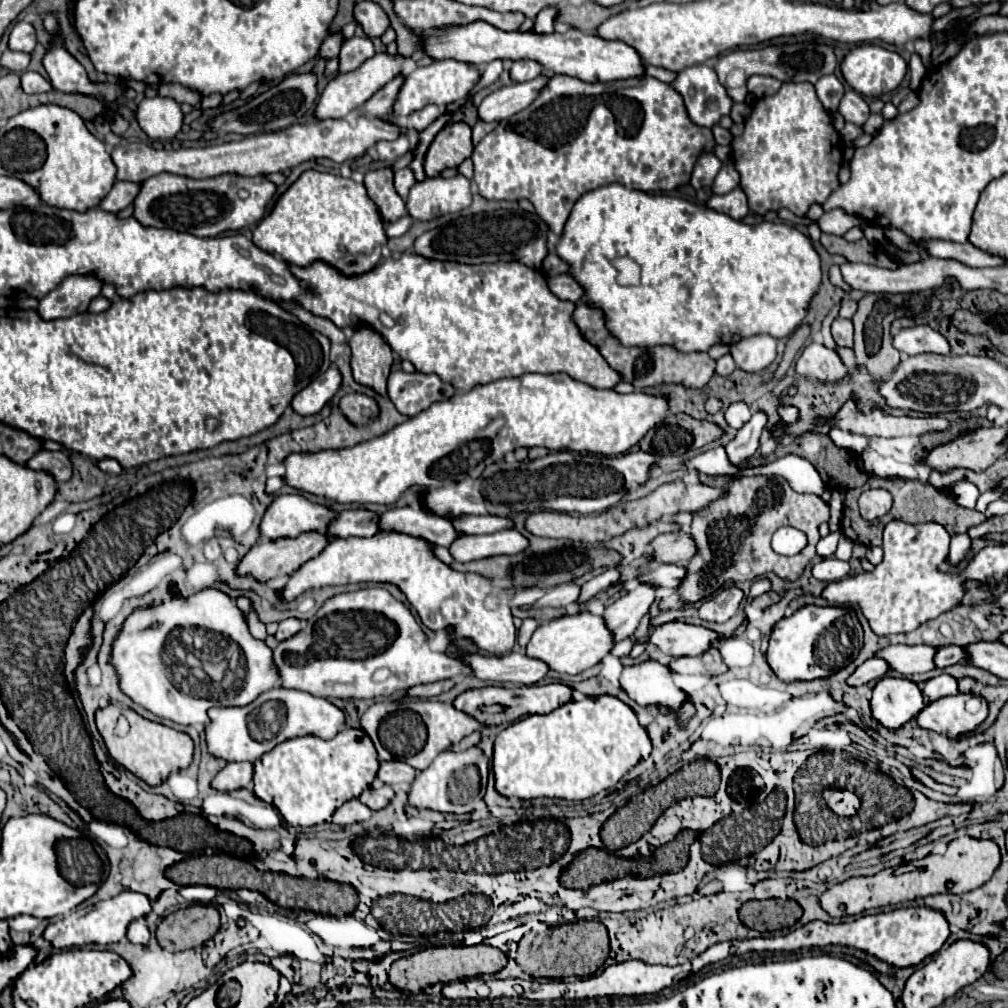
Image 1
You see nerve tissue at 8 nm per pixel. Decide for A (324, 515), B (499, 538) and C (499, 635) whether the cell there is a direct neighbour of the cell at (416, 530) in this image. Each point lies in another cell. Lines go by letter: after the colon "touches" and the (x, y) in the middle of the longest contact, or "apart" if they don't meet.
A: apart
B: touches (453, 540)
C: touches (408, 535)

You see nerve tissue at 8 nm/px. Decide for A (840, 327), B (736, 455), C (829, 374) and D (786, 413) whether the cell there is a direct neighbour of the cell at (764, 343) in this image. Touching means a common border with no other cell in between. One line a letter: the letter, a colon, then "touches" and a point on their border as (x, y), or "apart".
A: apart
B: apart
C: apart
D: apart

